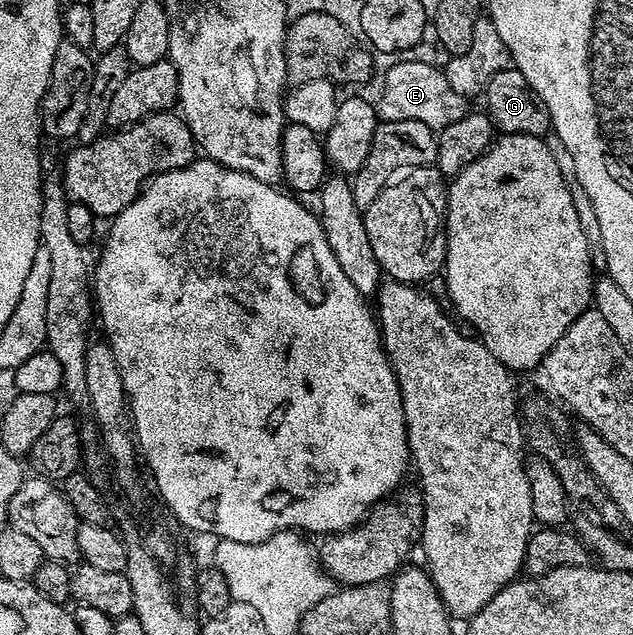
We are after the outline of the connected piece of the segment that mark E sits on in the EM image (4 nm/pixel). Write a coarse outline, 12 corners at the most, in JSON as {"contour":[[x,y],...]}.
{"contour":[[399,59],[385,69],[379,121],[440,130],[460,122],[467,97],[438,64]]}

